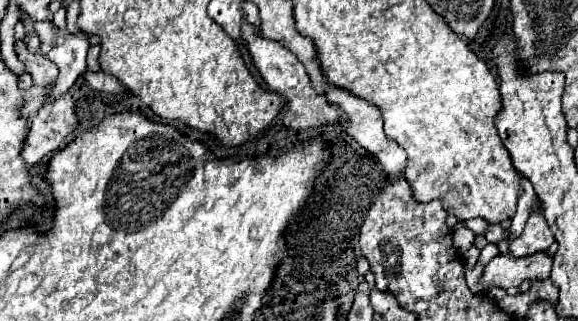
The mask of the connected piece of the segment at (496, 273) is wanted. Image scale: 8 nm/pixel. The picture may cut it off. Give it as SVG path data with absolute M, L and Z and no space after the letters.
M537 252L531 256L515 258L515 256L495 256L483 272L483 288L489 284L497 284L501 288L521 286L525 280L547 280L551 274L553 256L549 252Z

